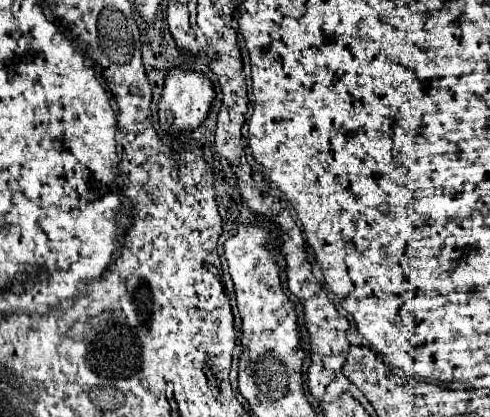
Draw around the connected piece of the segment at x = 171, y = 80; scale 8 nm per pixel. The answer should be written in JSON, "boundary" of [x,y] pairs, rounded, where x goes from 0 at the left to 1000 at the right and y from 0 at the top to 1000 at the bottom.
{"boundary":[[[376,161],[343,165],[339,189],[335,189],[331,233],[327,233],[327,247],[322,247],[327,305],[335,314],[376,314],[376,309],[404,305],[420,285],[420,271],[429,266],[437,228],[441,223],[433,213],[433,199],[412,170],[376,165]]]}

